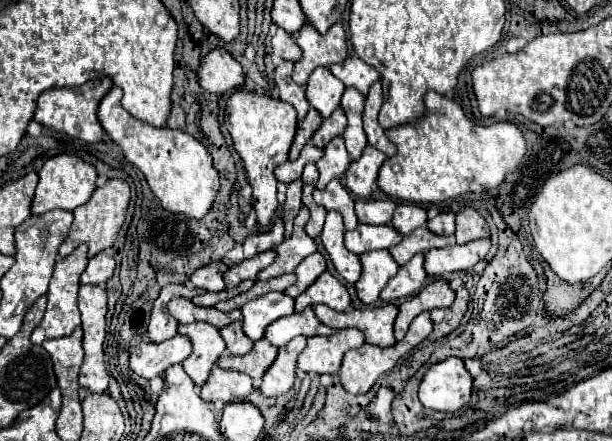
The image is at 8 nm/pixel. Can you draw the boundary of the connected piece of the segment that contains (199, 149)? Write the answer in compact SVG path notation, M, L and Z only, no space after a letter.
M113 86L101 100L97 114L103 130L123 148L125 158L145 174L147 184L165 210L201 220L213 208L219 192L219 172L213 168L211 154L197 138L183 130L171 130L167 126L155 128L133 118L121 106L121 98L123 90Z

